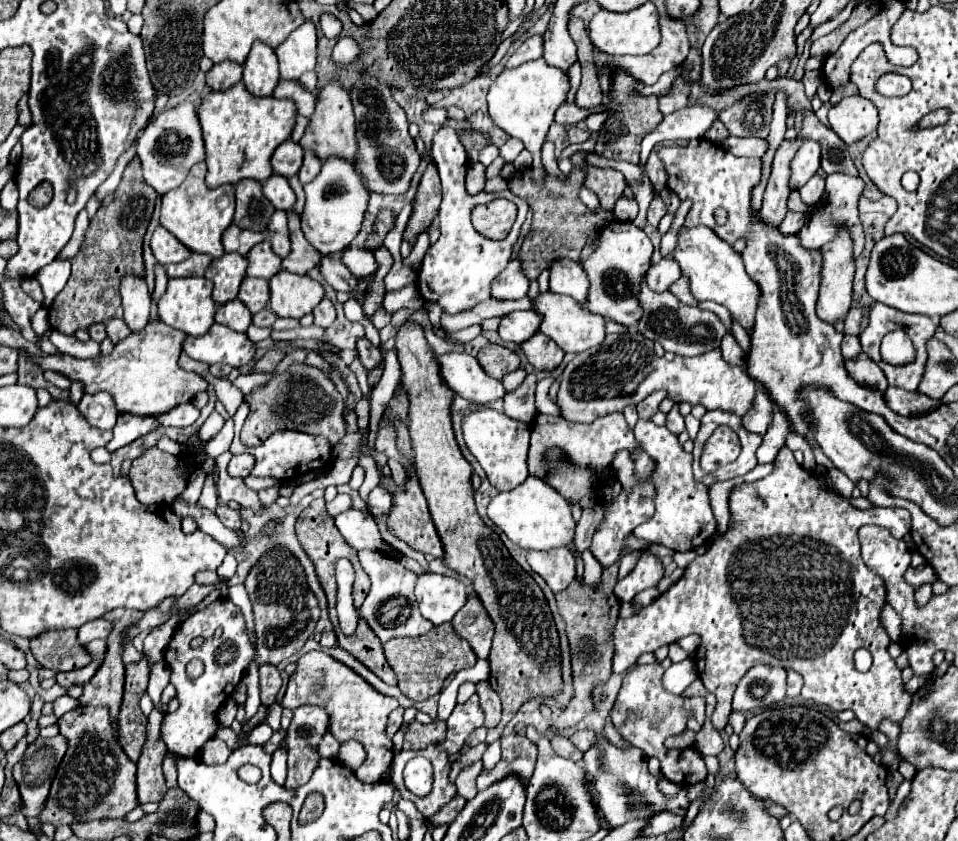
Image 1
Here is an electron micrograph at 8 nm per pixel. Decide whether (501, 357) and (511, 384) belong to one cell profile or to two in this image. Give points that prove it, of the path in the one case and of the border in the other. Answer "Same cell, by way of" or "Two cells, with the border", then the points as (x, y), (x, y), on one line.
Two cells, with the border (502, 381), (503, 377), (506, 374), (514, 372), (514, 370), (518, 370), (518, 368), (522, 367)

